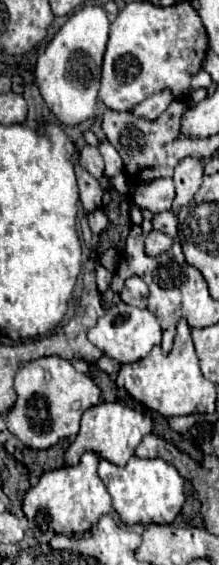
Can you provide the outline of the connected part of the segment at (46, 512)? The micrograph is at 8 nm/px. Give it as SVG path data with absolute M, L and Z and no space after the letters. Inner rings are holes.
M85 452L79 466L61 466L45 472L39 482L27 490L23 498L23 512L29 520L29 530L39 542L49 542L51 534L75 534L89 530L103 514L113 508L111 496L97 474L99 454Z

